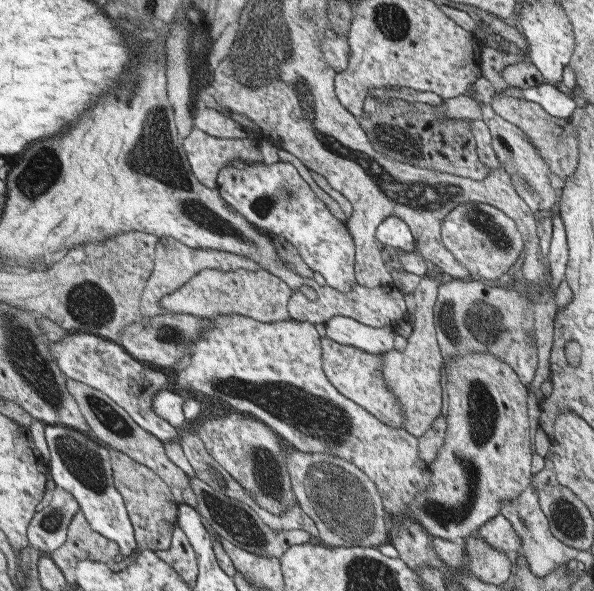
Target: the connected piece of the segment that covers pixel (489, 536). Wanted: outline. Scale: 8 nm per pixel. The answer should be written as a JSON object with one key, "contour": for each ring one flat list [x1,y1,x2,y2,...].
{"contour":[[501,513,489,520,486,526,481,527,479,537,509,555,520,552,522,548,519,535]]}

